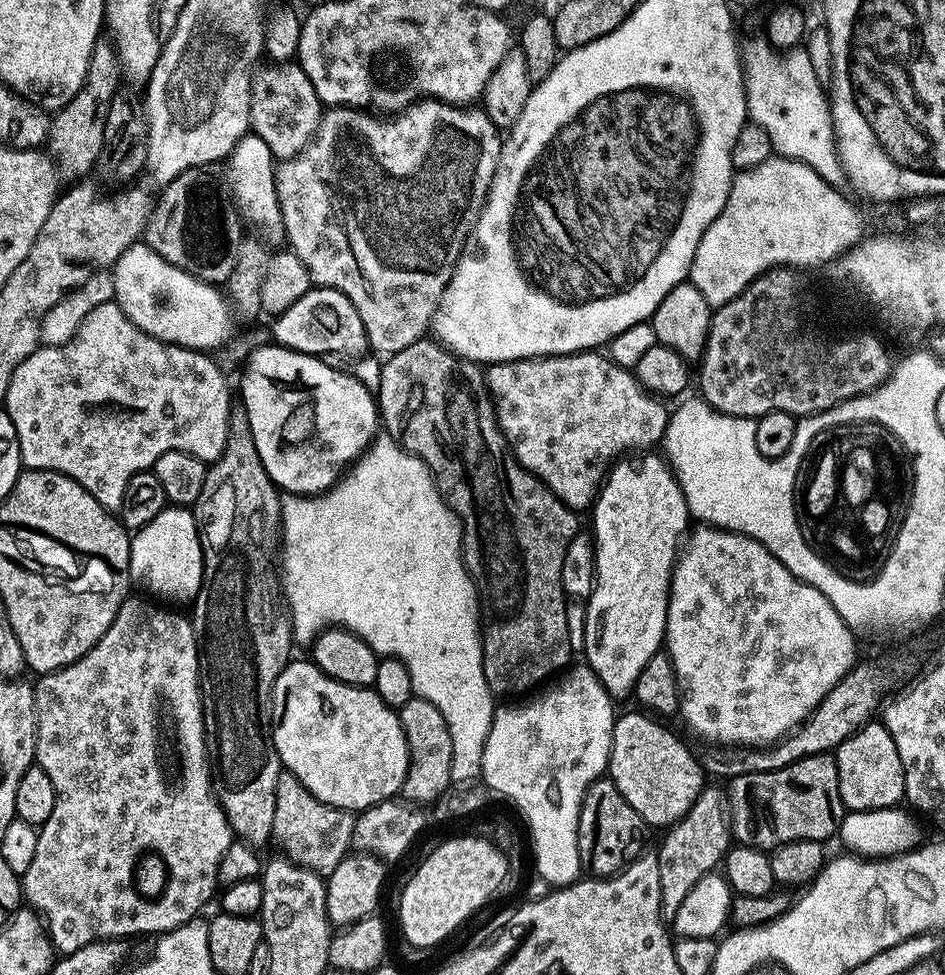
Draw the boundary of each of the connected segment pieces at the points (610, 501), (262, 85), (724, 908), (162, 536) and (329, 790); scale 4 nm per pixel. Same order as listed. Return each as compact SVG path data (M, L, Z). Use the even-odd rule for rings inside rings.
M636 454L613 464L590 512L590 532L596 546L596 588L586 604L582 655L588 659L585 660L587 667L616 702L627 696L629 699L635 693L638 678L642 670L646 670L646 662L661 655L665 647L668 607L672 601L672 575L682 551L682 541L690 532L687 500L679 482L665 457L652 455L656 454Z
M299 63L285 64L288 64L285 68L261 71L252 85L251 131L270 146L273 156L280 162L297 160L311 146L326 111L318 98L318 90L314 90L314 82L310 82Z
M713 874L704 876L702 882L693 892L686 897L686 902L682 902L682 910L678 910L674 927L675 935L680 938L706 938L716 940L719 932L728 924L728 915L732 912L732 920L736 928L740 930L751 930L753 928L767 927L775 920L779 920L792 910L794 900L783 892L777 890L766 898L746 898L739 896L734 900L732 887L723 875ZM732 900L735 902L732 906Z
M169 506L150 526L132 536L132 579L157 601L172 606L195 602L204 581L204 551L196 517L189 509Z
M307 662L308 664L289 663L286 670L282 670L282 674L278 678L278 682L274 686L274 702L272 703L272 737L274 738L274 746L280 755L280 763L289 772L293 772L298 778L298 782L302 782L302 786L306 786L306 790L310 790L310 794L314 794L314 798L318 798L322 802L326 802L330 806L339 808L343 811L353 814L359 814L368 808L378 806L387 800L395 800L403 793L404 783L408 777L410 770L410 750L406 742L406 734L404 733L404 724L400 721L399 711L390 706L386 706L386 702L382 702L382 698L372 688L355 688L354 686L346 686L342 682L338 682L334 678L326 675L315 662Z

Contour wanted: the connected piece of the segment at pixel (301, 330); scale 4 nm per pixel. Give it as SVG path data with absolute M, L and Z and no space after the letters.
M313 287L300 302L275 321L275 343L307 356L328 358L332 356L352 356L360 358L369 351L368 334L364 329L362 314L354 308L354 302L338 290Z

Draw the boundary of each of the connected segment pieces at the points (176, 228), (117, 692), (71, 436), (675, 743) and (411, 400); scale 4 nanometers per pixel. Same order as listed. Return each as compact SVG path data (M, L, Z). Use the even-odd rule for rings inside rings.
M223 163L191 168L167 185L163 191L160 207L150 226L150 247L166 262L170 262L178 270L190 273L203 284L227 285L234 270L238 270L238 260L242 258L246 243L246 221L240 210L240 202L236 199L236 186L232 181L231 171Z
M129 598L124 601L122 610L118 610L118 618L114 618L114 626L106 630L106 638L102 638L102 642L98 642L98 646L94 646L94 650L90 650L86 658L74 662L74 666L66 670L39 677L35 685L36 713L38 714L36 764L42 770L46 770L46 774L50 774L50 782L54 782L54 790L58 790L58 803L54 805L54 815L50 817L50 822L46 822L40 829L38 855L34 858L30 870L26 870L26 874L22 877L22 896L27 903L29 900L33 904L29 905L42 917L48 936L52 940L52 946L61 957L72 956L78 950L86 950L86 946L105 942L124 942L127 941L127 936L148 934L159 938L170 931L177 932L180 927L197 919L206 910L205 906L200 904L200 884L196 884L196 888L188 888L188 884L184 884L184 888L176 888L176 884L172 884L172 868L170 868L167 870L167 886L164 894L158 900L148 900L148 908L152 908L152 916L148 916L148 920L142 920L144 916L140 914L142 908L136 906L136 898L130 892L128 864L130 862L138 864L145 854L157 856L164 863L167 860L200 860L202 864L198 864L198 882L208 882L208 860L226 858L226 850L230 850L234 842L230 822L222 806L216 801L216 791L212 789L212 768L208 765L208 743L204 725L204 699L200 693L200 651L194 626L187 615L179 616L176 613L179 611L169 610L148 598L143 599ZM160 700L168 700L172 720L176 723L176 740L180 743L180 785L177 786L176 792L168 785L168 776L160 765Z
M113 302L98 306L66 346L40 347L14 374L6 411L14 422L25 469L57 472L82 486L107 512L119 513L130 478L155 469L162 454L181 452L214 465L226 450L234 401L224 372L211 355L146 335Z
M636 712L630 713L629 716L621 715L616 721L616 729L612 735L610 779L618 786L618 790L622 790L622 798L626 798L626 802L630 802L634 810L638 810L645 825L652 827L653 824L656 828L667 830L682 818L686 818L694 802L698 802L698 798L703 794L706 787L704 765L670 729L660 725L663 723L659 719Z
M425 338L419 340L414 346L389 356L383 361L381 386L378 391L378 411L383 431L391 436L397 444L402 445L411 456L416 456L425 464L430 470L442 498L448 503L449 510L460 520L461 530L464 532L464 565L474 582L477 594L480 596L482 635L484 638L484 673L492 695L497 698L524 695L524 697L527 697L529 695L527 692L531 688L538 687L543 680L548 680L551 676L557 675L556 677L559 677L573 663L571 660L574 649L570 642L570 618L568 617L570 601L565 596L564 587L562 586L562 566L566 563L566 550L570 550L574 538L581 535L581 517L572 509L566 507L540 479L527 472L510 455L508 441L504 439L500 424L496 421L496 406L492 403L492 397L488 394L488 385L481 369L471 362L465 363L456 353L445 348L443 344L435 339Z

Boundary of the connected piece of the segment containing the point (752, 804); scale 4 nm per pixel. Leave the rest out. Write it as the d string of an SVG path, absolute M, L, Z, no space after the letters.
M835 755L811 756L786 770L731 777L727 785L732 835L737 845L771 854L790 842L818 842L839 837L846 809Z

